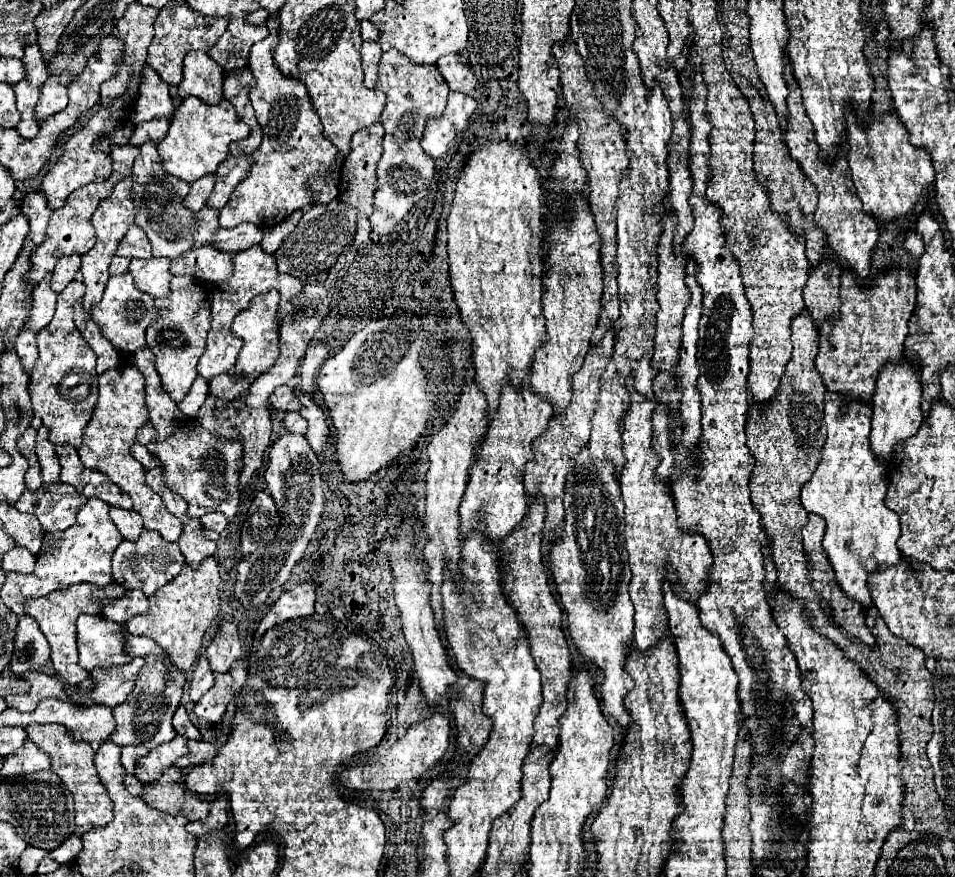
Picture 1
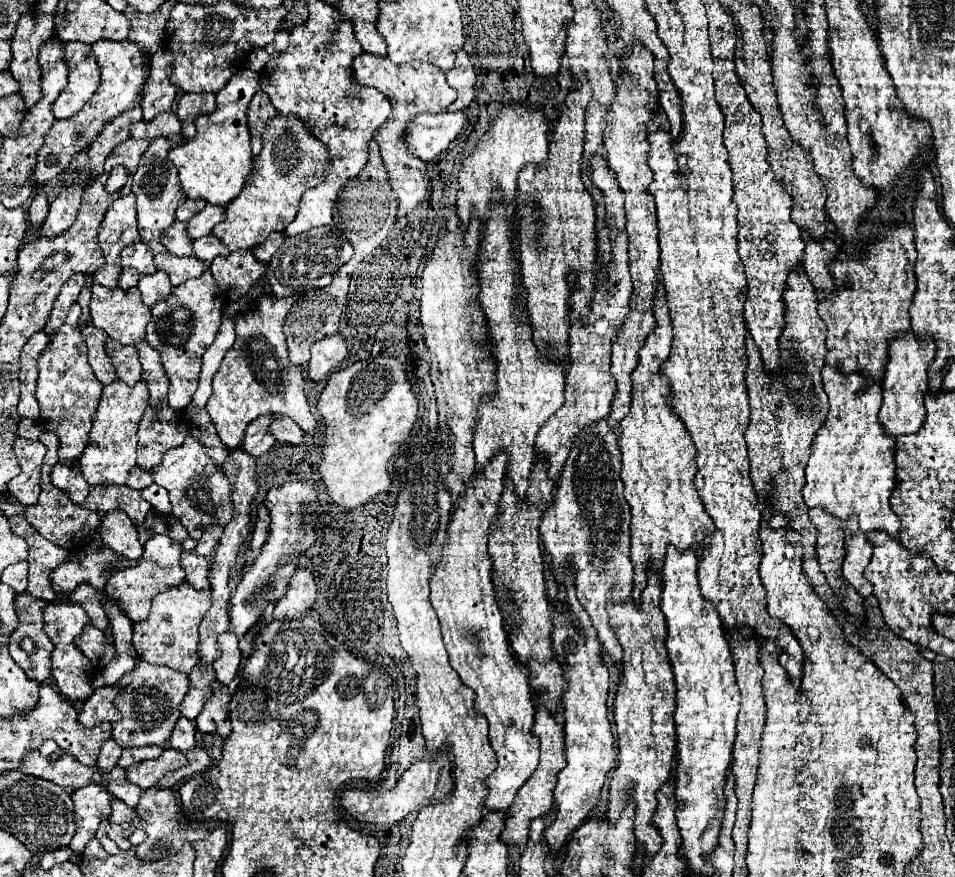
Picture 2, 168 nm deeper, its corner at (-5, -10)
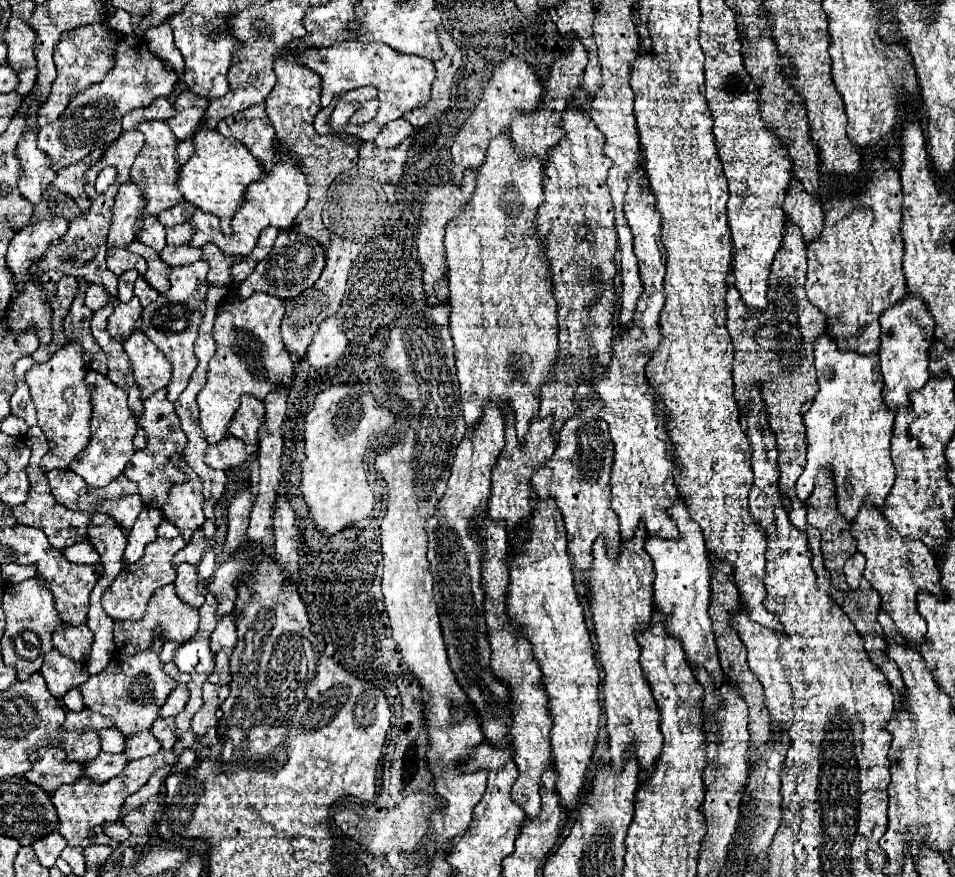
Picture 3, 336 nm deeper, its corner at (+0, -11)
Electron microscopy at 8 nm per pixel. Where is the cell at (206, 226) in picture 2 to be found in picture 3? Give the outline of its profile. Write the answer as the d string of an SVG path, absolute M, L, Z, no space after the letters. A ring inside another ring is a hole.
M185 222L185 224L177 224L173 228L167 228L167 244L187 244L193 236L193 224Z

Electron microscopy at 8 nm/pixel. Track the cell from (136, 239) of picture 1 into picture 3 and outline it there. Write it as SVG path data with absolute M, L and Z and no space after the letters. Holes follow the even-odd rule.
M109 250L107 252L107 268L117 276L121 276L127 270L137 270L139 274L145 274L147 264L145 264L145 260L141 260L141 256L133 254L129 250Z

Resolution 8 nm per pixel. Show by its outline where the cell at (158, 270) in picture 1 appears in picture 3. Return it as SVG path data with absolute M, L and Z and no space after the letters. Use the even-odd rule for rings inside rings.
M139 276L137 282L135 282L135 296L139 298L139 302L143 306L147 306L147 304L151 304L151 302L155 302L159 298L159 292L153 290L151 284L143 276Z

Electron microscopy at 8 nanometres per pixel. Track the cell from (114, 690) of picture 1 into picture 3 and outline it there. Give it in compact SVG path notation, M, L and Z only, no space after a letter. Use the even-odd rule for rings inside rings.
M83 710L83 712L67 712L67 720L63 726L67 730L77 730L77 732L83 732L89 728L101 730L101 728L111 728L113 720L109 720L107 716L101 716L99 712Z

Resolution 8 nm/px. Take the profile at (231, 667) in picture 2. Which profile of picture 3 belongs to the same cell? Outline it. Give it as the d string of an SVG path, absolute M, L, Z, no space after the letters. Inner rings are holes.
M223 648L221 652L217 652L217 658L215 658L215 672L209 674L209 682L217 684L217 686L223 686L223 684L229 684L231 682L231 670L229 670L229 658L231 658L231 650L229 648Z

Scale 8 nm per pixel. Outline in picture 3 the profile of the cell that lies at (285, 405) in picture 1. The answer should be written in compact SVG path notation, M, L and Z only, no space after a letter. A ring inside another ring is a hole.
M229 436L229 438L221 440L219 444L211 444L205 454L205 462L219 470L229 470L233 466L239 466L247 458L249 458L249 454L245 450L245 442L237 440L235 436Z

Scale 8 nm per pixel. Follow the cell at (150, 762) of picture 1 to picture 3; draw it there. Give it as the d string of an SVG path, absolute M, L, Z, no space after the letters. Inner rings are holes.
M159 750L153 756L145 756L141 760L131 760L125 770L121 774L117 774L113 780L103 782L103 784L95 784L93 780L81 778L77 780L77 784L65 784L61 788L57 788L57 792L53 794L53 806L57 808L59 814L59 834L67 840L69 846L91 846L93 840L87 840L87 834L93 826L101 826L105 822L113 822L119 814L121 804L125 802L125 798L133 792L137 792L141 786L145 786L145 782L151 778L151 774L157 768L163 766L171 766L175 764L175 754L167 752L167 750Z

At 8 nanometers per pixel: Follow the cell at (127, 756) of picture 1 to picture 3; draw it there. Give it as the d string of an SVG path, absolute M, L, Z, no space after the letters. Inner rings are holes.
M143 732L143 734L135 734L135 736L131 736L127 740L125 754L129 756L129 760L135 760L135 758L143 758L143 756L155 754L160 748L161 744L151 732Z

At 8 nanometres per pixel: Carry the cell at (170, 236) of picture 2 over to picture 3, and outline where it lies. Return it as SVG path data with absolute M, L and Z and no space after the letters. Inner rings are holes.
M145 218L143 228L137 232L137 240L153 248L155 252L161 252L161 248L167 246L165 242L165 226L153 218Z

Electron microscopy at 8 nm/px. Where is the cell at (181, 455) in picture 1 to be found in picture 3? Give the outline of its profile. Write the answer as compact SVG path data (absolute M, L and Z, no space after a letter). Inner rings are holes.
M181 458L179 466L181 466L181 472L185 472L187 480L181 484L173 484L167 504L161 508L161 512L171 524L175 524L181 530L183 540L189 542L193 532L201 528L201 524L205 522L201 480L199 476L195 476L189 464L185 464L185 458Z

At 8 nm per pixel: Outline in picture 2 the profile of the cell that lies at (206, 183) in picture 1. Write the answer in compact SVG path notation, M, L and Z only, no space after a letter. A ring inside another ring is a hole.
M186 199L178 209L176 209L176 219L178 221L188 221L190 217L194 217L196 213L200 213L202 209L204 209L206 205L202 203L202 199L196 199L196 201L192 201L192 199Z

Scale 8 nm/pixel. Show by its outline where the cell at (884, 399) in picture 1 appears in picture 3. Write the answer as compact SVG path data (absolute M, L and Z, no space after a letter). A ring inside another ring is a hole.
M905 296L899 304L885 310L881 316L881 374L885 380L883 402L889 410L905 408L909 404L909 394L927 384L929 374L929 348L933 344L933 318L929 316L925 304L917 296Z

